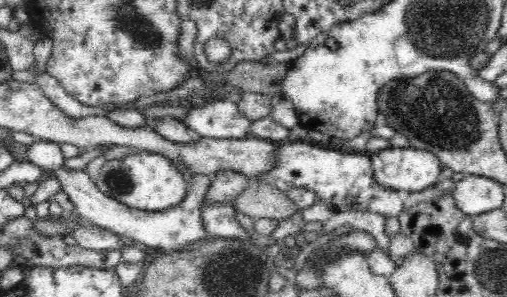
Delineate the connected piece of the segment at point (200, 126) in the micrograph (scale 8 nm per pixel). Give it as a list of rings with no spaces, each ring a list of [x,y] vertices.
[[[230,98],[192,105],[189,114],[181,121],[201,137],[241,139],[251,136],[251,120]]]

